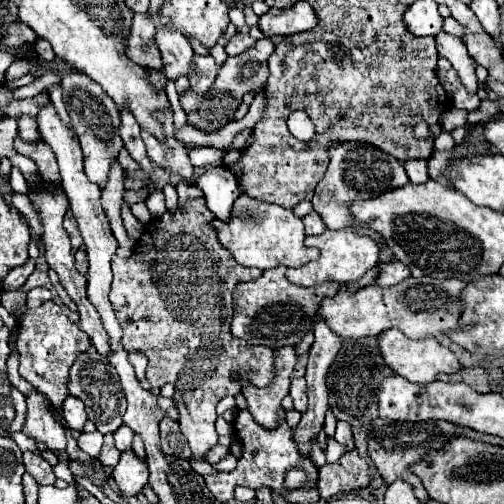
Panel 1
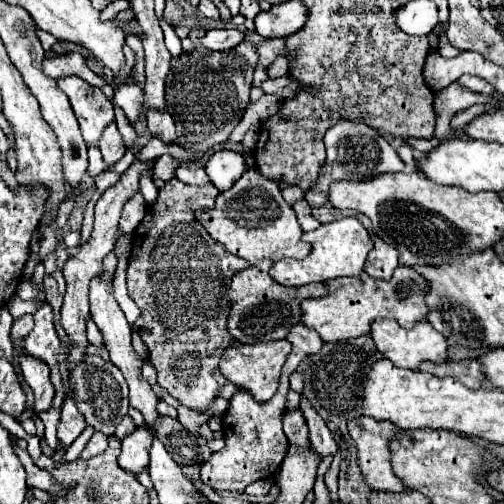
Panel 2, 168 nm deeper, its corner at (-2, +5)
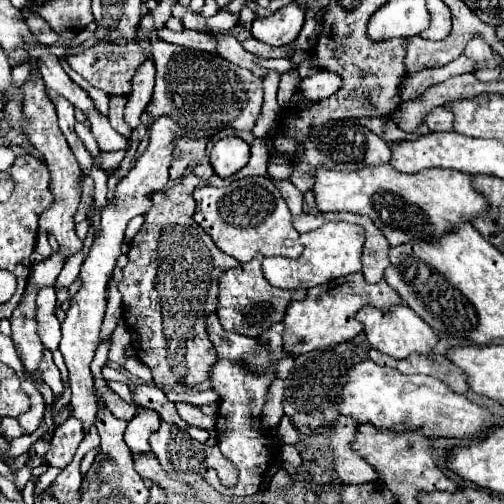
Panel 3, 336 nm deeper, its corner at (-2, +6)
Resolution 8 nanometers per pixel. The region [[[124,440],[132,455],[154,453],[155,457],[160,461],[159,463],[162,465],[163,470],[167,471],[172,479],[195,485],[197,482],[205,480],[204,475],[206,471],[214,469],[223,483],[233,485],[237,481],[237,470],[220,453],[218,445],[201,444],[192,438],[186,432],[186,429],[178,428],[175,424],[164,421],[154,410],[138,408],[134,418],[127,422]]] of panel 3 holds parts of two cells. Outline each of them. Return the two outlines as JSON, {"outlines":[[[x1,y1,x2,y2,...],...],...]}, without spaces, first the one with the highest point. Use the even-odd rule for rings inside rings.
{"outlines":[[[137,409,137,414,127,422,124,432,126,446,132,455,151,453,149,438,160,427,160,421,160,415,154,410]],[[161,419,160,427,149,438,151,453,155,454,155,457,160,461,163,470,172,477,181,482,189,483,189,485,195,485,197,482,202,482,205,472,209,469,217,471,220,480,227,484,233,485,237,481,237,470,234,465,228,461,220,453,218,445,206,445,201,444,188,432,186,429,178,428,175,424]]]}

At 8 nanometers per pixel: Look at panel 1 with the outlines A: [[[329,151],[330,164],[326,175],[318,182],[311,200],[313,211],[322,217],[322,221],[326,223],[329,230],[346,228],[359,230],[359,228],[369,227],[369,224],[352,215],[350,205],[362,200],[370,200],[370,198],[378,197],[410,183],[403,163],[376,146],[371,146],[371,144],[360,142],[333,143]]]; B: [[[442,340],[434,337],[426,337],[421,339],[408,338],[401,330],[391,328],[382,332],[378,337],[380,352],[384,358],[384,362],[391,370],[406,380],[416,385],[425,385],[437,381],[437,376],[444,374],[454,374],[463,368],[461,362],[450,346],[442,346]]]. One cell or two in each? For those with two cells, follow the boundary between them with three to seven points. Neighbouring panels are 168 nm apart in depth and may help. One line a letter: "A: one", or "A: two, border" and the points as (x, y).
A: one
B: one

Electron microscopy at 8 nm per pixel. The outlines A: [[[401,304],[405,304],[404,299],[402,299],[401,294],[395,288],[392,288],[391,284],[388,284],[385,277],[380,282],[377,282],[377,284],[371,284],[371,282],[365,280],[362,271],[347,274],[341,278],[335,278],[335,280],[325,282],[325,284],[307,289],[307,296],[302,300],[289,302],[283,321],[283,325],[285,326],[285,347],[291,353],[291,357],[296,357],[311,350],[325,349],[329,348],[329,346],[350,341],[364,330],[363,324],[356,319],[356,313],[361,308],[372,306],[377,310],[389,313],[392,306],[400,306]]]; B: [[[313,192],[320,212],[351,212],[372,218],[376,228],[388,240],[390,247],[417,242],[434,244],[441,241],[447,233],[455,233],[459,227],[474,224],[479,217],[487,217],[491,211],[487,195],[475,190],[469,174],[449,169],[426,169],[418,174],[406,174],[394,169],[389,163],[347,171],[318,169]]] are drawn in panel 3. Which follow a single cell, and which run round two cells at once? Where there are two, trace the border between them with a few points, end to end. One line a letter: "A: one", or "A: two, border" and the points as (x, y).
A: one
B: one

